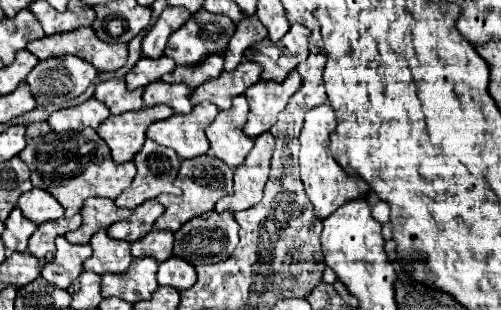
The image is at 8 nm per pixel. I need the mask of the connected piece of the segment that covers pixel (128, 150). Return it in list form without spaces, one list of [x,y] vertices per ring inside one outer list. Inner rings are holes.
[[[159,104],[155,108],[141,108],[137,112],[125,112],[119,116],[109,116],[99,128],[97,134],[111,148],[111,156],[117,164],[131,162],[133,156],[141,150],[145,142],[145,130],[149,124],[173,116],[171,108]]]

